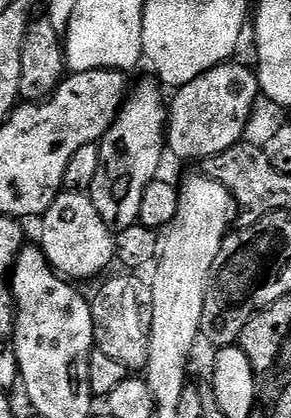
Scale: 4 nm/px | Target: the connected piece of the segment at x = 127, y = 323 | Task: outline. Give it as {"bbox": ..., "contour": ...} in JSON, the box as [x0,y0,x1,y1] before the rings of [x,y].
{"bbox":[90,275,153,371],"contour":[[[139,275],[125,276],[129,277],[108,276],[108,281],[96,291],[95,297],[90,298],[95,347],[98,352],[117,359],[129,371],[143,371],[147,368],[153,327],[153,291]]]}

